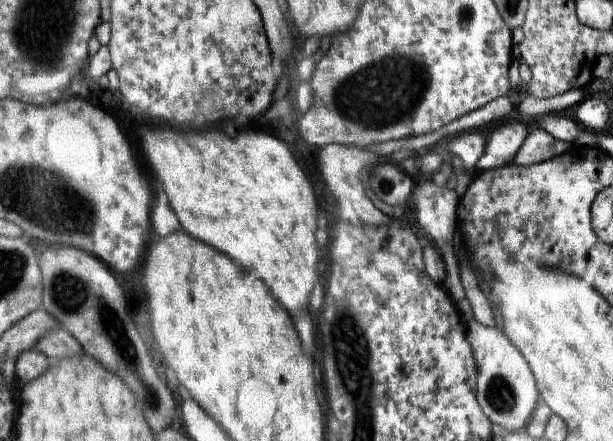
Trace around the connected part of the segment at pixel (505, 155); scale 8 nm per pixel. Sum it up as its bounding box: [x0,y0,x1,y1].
[475,118,530,171]

